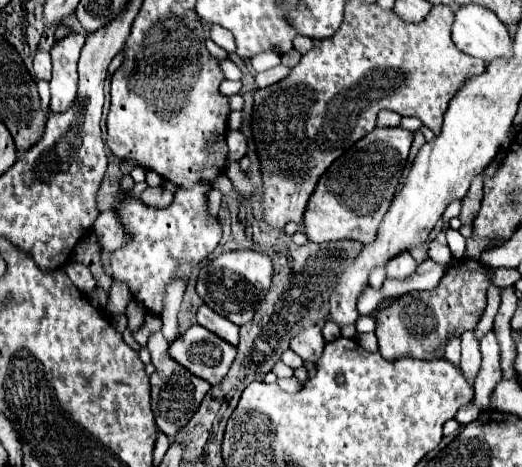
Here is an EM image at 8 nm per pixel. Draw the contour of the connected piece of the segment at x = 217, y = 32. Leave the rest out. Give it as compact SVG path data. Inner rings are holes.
M213 25L213 27L211 27L211 39L213 39L219 47L223 47L227 53L233 53L233 51L235 51L235 41L233 41L231 33L229 33L227 29L223 29L221 25Z

